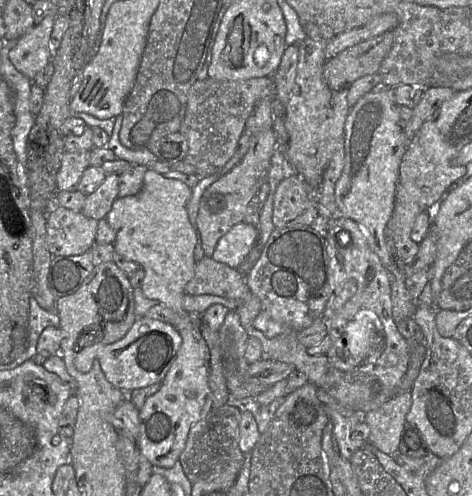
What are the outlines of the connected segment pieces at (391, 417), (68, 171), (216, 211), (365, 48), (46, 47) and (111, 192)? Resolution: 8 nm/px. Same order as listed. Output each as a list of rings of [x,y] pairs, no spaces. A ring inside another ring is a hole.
[[[411,391],[399,392],[387,402],[365,414],[365,423],[370,428],[368,443],[383,453],[395,456],[398,454],[399,443],[406,423],[406,415],[412,406]]]
[[[65,151],[57,173],[59,191],[77,190],[84,171],[90,166],[91,151]]]
[[[272,128],[252,135],[249,148],[242,160],[229,173],[221,176],[205,190],[199,202],[196,219],[205,256],[212,257],[219,239],[234,225],[244,221],[249,204],[265,180],[264,174],[270,167],[275,148],[276,135]]]
[[[388,31],[340,52],[324,65],[325,83],[331,90],[340,91],[361,77],[379,73],[393,42],[394,32]]]
[[[47,16],[27,33],[17,39],[9,52],[9,58],[16,69],[33,79],[52,61],[53,49],[50,44],[56,16]]]
[[[107,175],[100,187],[86,196],[82,213],[95,220],[105,219],[114,201],[119,197],[119,176]]]

